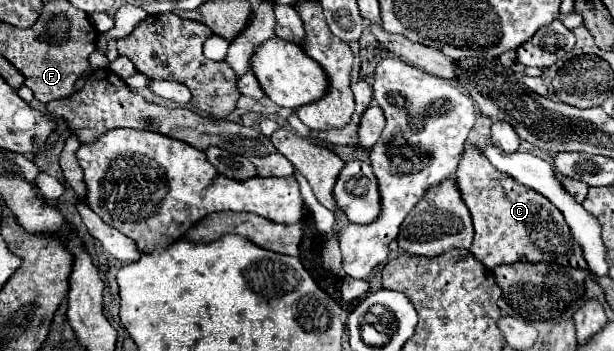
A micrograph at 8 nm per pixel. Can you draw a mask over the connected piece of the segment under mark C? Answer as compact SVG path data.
M467 146L457 168L457 186L473 216L475 238L471 244L471 254L489 270L501 264L515 264L523 260L553 262L587 270L583 250L573 240L561 210L543 198L543 194L527 186L519 186L513 178L499 174L491 162L483 158L479 148Z

